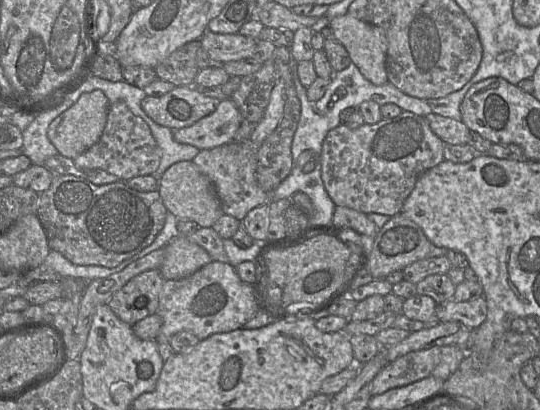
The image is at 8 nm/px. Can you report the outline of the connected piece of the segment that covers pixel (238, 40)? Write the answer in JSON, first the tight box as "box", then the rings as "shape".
{"box":[200,30,258,64],"shape":[[[206,30],[200,38],[201,47],[213,64],[224,64],[250,58],[258,40],[238,33],[220,34]]]}

